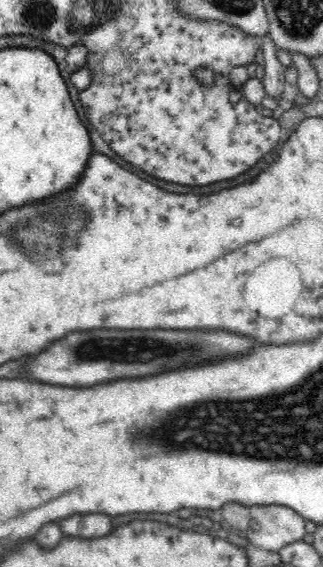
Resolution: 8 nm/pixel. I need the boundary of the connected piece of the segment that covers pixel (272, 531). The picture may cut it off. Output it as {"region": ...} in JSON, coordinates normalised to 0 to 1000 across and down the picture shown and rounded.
{"region":[[[786,891],[771,894],[771,905],[762,945],[799,966],[864,972],[876,963],[935,954],[947,942],[941,914],[892,892]]]}

